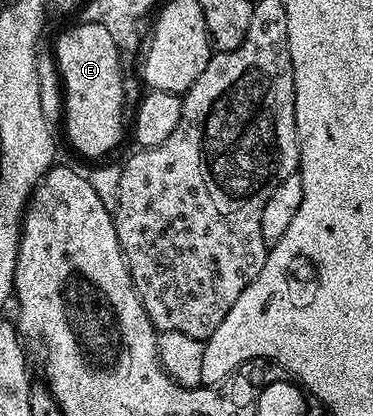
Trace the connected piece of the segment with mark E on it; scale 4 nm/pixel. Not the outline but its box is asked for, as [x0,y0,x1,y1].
[58,24,126,158]

